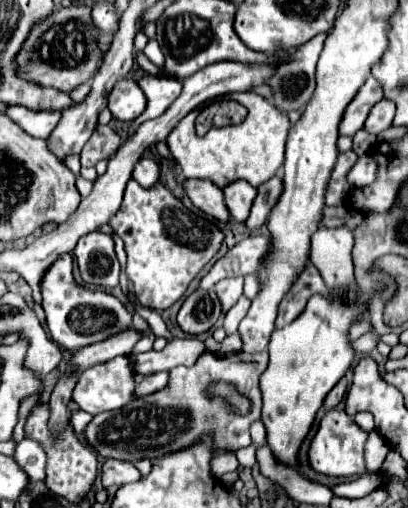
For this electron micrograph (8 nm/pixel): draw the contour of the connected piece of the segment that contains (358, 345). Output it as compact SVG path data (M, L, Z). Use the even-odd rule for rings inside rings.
M367 332L367 334L363 334L361 338L353 340L351 346L353 350L355 350L355 358L361 358L361 356L369 354L371 350L375 350L377 342L379 342L379 334L375 334L375 332Z

